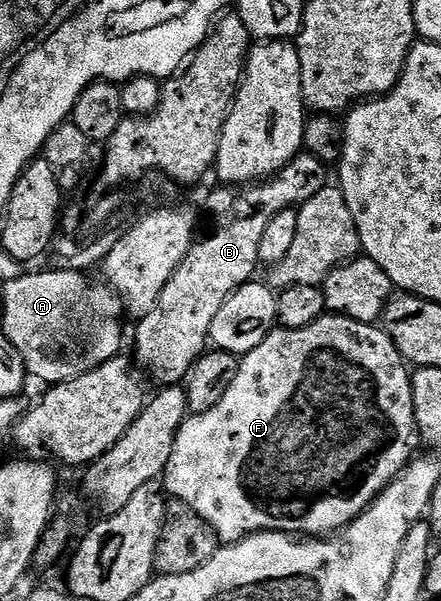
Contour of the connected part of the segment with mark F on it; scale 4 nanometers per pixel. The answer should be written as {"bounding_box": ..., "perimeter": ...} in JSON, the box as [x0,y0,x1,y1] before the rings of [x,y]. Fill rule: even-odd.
{"bounding_box":[161,314,417,544],"perimeter":[[[324,314],[313,325],[301,329],[276,329],[257,349],[253,349],[239,360],[237,377],[229,385],[225,397],[204,415],[191,415],[183,420],[175,438],[169,465],[163,470],[161,482],[171,499],[180,499],[201,516],[215,530],[220,544],[240,543],[248,535],[259,531],[282,531],[292,537],[331,537],[348,527],[355,518],[366,511],[391,482],[406,469],[416,454],[417,432],[414,417],[412,372],[394,341],[383,329],[370,323],[358,323],[343,315]]]}

